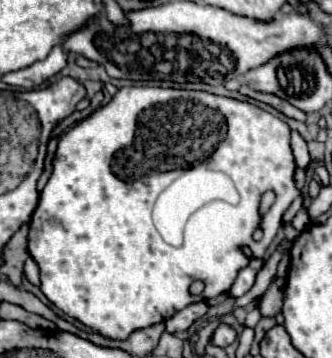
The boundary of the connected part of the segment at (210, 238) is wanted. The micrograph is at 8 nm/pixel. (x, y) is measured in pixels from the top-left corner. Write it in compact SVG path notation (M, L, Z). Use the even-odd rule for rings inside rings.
M148 86L120 88L106 106L60 138L52 176L40 192L28 232L28 252L32 258L36 252L36 262L40 266L40 290L56 308L82 322L86 328L112 340L126 340L134 330L164 322L188 304L228 292L236 274L248 266L250 258L264 256L282 226L282 214L300 194L294 188L294 172L296 162L290 150L288 124L250 102L194 90ZM224 140L226 148L230 148L226 150L226 158L234 162L228 162L226 168L214 170L230 174L234 186L238 186L238 206L222 206L222 210L214 210L214 214L210 214L210 222L206 222L206 218L200 222L198 218L198 222L194 222L194 230L190 230L190 238L186 238L182 246L166 246L166 242L158 238L154 222L150 222L150 206L154 206L154 198L158 198L162 188L166 188L166 176L160 174L194 162L206 162L220 144L224 144ZM268 190L276 194L276 202L264 216L260 216L260 198ZM260 226L264 234L258 242L252 234ZM242 246L248 246L252 256L246 256L240 250ZM194 280L202 280L206 284L204 292L198 296L190 296L190 284Z

